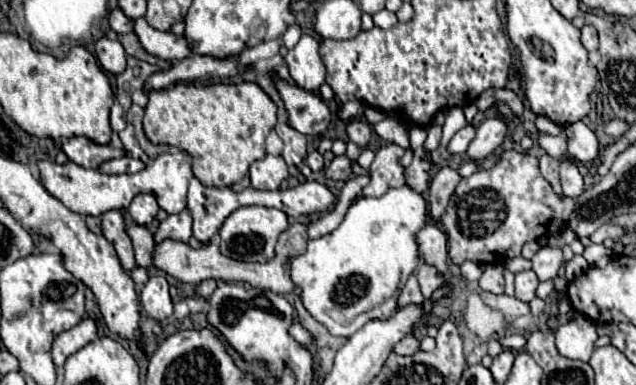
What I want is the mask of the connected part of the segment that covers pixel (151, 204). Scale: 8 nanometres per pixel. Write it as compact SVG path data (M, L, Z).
M136 195L128 207L130 217L146 227L156 225L156 213L160 211L154 195Z

